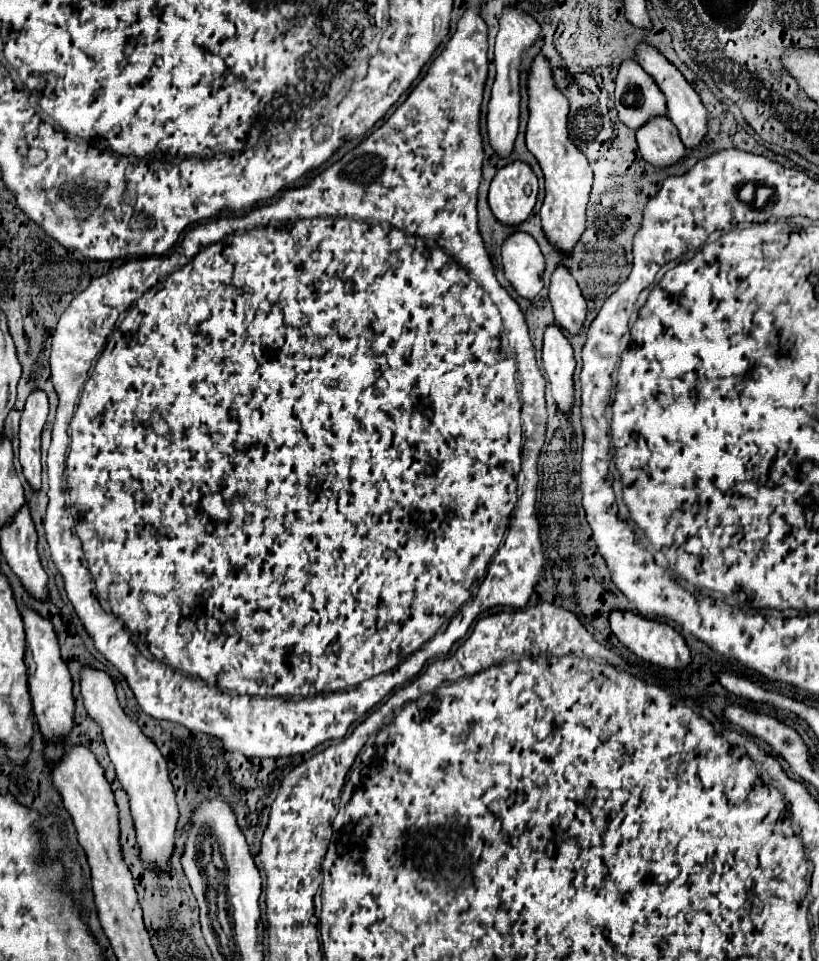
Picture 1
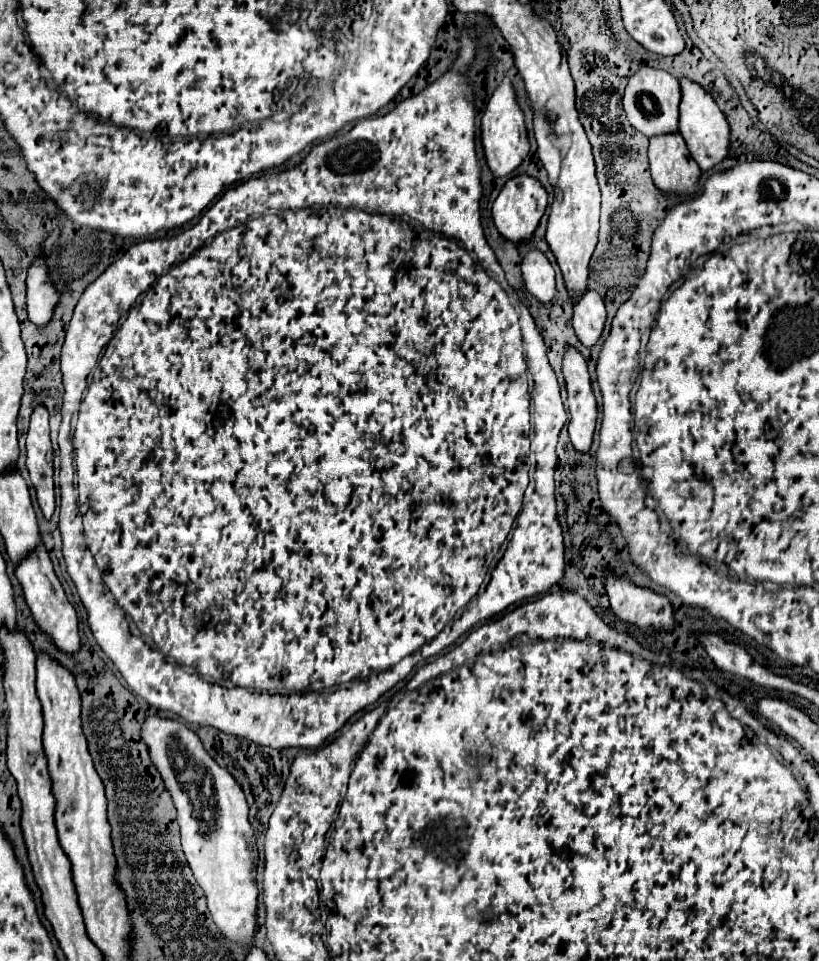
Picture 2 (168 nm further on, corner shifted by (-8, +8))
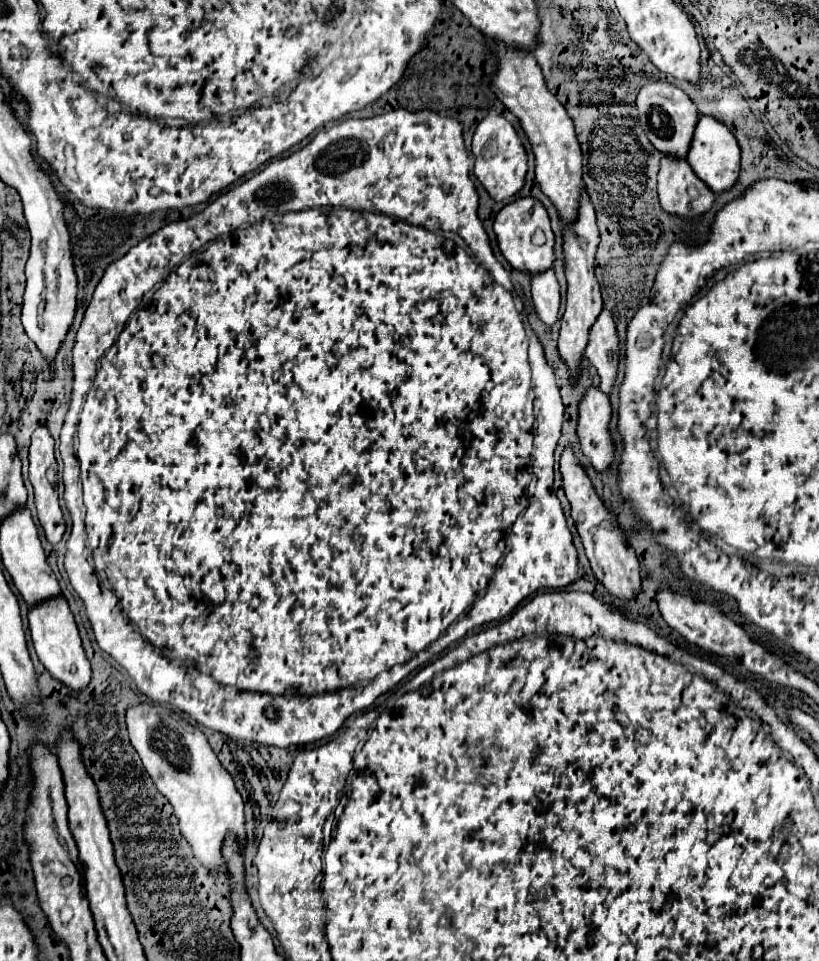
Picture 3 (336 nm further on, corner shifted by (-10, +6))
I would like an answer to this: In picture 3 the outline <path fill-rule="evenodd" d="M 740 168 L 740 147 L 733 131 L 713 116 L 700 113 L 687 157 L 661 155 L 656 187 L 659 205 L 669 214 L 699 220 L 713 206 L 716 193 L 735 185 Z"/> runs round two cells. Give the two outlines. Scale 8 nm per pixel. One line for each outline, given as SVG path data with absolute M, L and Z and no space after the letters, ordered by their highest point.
M700 113L686 158L695 175L714 193L732 188L739 176L741 168L739 144L733 131L719 120L715 120L713 116Z
M661 155L660 167L657 175L657 194L659 205L664 212L678 215L685 219L699 220L703 213L706 213L713 206L716 193L712 192L710 188L706 187L703 180L700 180L686 156L677 158L670 155Z

